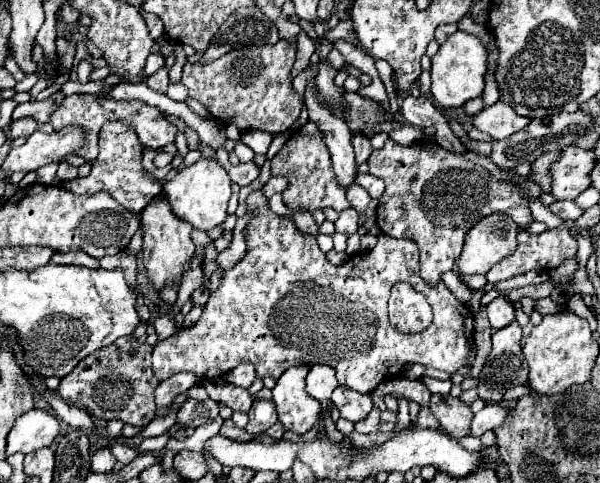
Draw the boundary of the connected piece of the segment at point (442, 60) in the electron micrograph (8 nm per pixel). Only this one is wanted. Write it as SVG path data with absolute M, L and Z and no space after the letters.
M454 32L432 56L432 96L442 108L462 108L468 100L482 96L486 74L486 46L468 32Z

